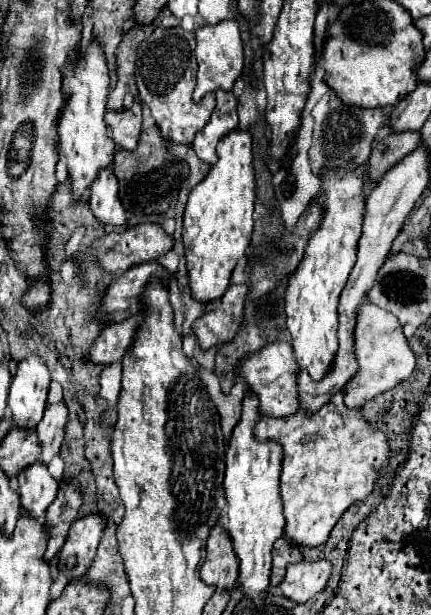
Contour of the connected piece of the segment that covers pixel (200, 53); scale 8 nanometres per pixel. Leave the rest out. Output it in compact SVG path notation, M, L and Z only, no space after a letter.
M224 20L216 26L202 26L196 30L196 60L198 60L198 76L194 98L200 102L204 94L214 90L232 90L234 80L242 74L244 68L244 50L242 38L236 20Z

